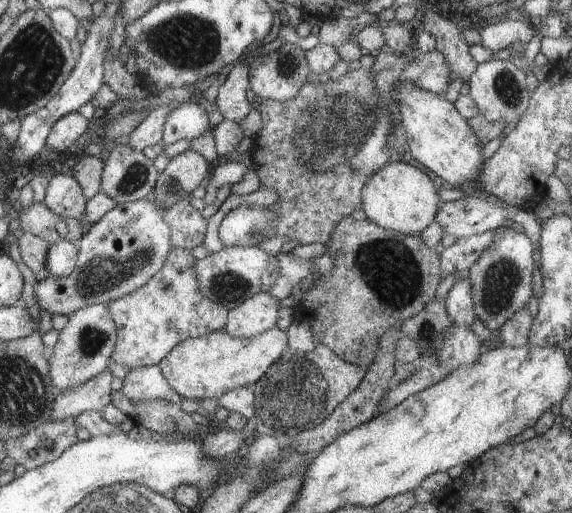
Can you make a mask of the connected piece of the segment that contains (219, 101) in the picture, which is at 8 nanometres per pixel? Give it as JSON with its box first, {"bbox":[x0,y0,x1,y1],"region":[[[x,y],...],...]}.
{"bbox":[215,60,254,122],"region":[[[249,60],[236,64],[226,76],[224,84],[218,88],[215,106],[225,119],[242,122],[254,108],[248,102],[246,92],[250,88],[248,78]]]}

